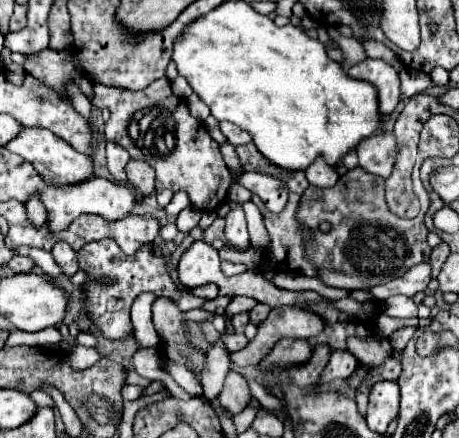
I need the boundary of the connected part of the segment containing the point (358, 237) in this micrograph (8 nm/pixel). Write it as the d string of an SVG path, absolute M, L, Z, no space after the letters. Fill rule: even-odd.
M360 166L354 170L348 170L344 176L340 176L336 186L332 186L332 188L322 190L318 186L308 186L298 204L298 224L306 230L306 236L308 236L304 242L306 258L310 258L310 262L318 270L320 282L324 282L326 286L334 286L334 288L368 290L372 286L386 284L388 280L398 278L404 272L408 272L412 266L426 262L430 258L430 250L432 250L426 242L428 230L424 228L424 216L416 216L412 220L402 220L402 218L394 216L388 210L386 200L384 200L384 178L378 178L376 174L370 174L370 172L362 170ZM320 210L322 210L322 222L332 224L332 230L328 234L318 230Z

